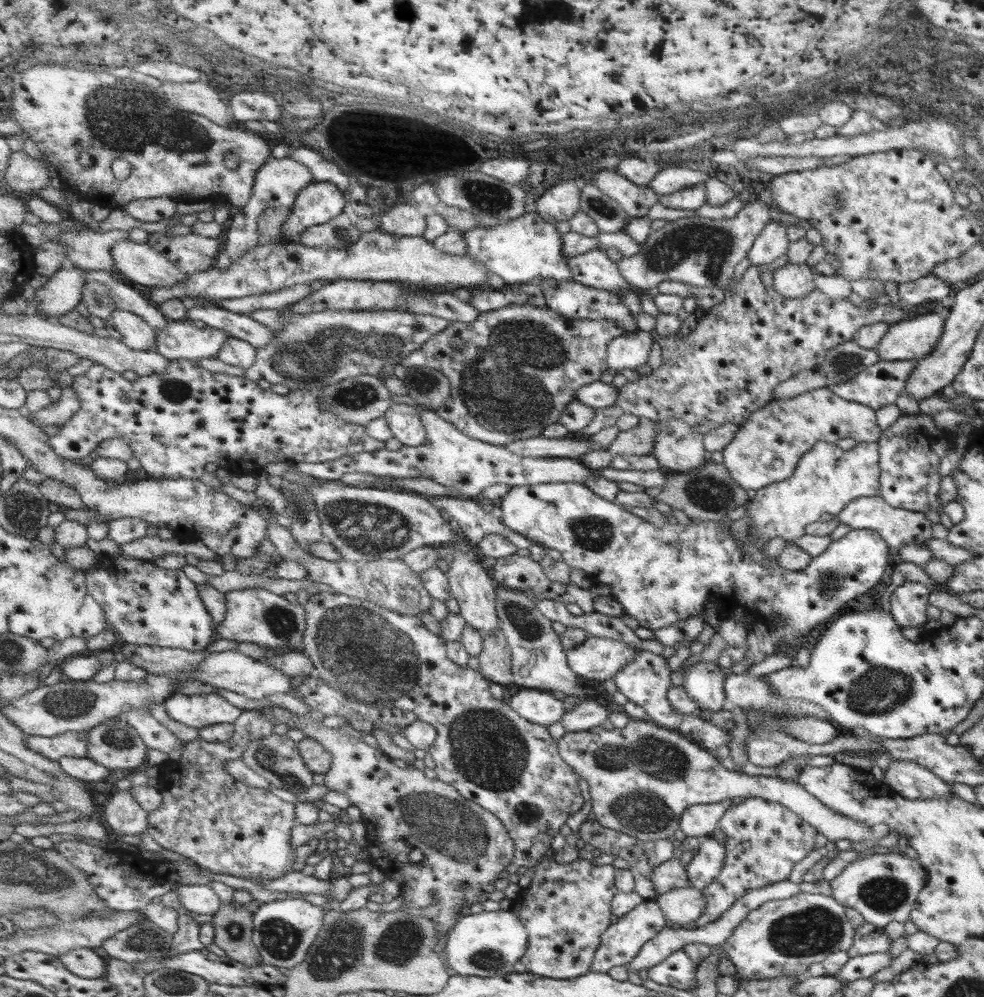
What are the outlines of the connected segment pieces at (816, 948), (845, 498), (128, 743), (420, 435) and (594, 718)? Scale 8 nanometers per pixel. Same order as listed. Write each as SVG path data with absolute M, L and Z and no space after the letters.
M798 892L786 899L769 900L751 910L746 918L736 926L734 932L722 945L726 956L736 968L736 978L742 980L774 980L782 976L807 975L811 964L822 962L828 954L838 950L846 952L854 942L854 927L848 920L846 908L823 892L818 894Z
M818 441L805 452L797 462L794 474L786 480L773 483L772 486L762 487L754 494L754 499L746 503L749 514L752 517L752 537L765 547L772 538L781 536L784 540L796 540L805 533L806 525L819 521L822 514L837 516L845 508L846 504L855 498L863 496L878 496L880 494L880 468L878 459L878 442L858 443L851 450L843 450L836 443Z
M125 718L95 727L89 732L89 757L110 770L129 773L147 765L148 746Z
M394 404L384 416L388 420L395 437L404 445L422 446L429 438L429 432L420 415L418 406Z
M588 700L579 706L568 709L565 718L561 721L566 732L583 732L602 726L610 719L611 713L596 700Z

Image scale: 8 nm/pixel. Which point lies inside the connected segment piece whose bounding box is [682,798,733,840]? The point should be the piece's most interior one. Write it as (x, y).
(700, 820)

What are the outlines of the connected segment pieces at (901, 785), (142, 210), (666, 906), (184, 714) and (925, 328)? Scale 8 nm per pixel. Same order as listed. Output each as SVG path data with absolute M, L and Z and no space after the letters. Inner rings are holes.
M893 760L884 772L890 789L911 799L948 799L954 796L946 782L916 762Z
M170 196L143 198L120 209L142 222L160 222L177 214L178 200Z
M690 886L672 889L668 893L658 894L654 899L662 906L668 922L673 922L674 926L694 921L702 923L706 904L699 888Z
M175 693L172 698L168 698L165 708L174 720L198 730L221 723L238 725L245 712L218 693L206 695Z
M930 313L888 325L876 347L880 360L917 362L930 355L942 335L944 321L946 318Z

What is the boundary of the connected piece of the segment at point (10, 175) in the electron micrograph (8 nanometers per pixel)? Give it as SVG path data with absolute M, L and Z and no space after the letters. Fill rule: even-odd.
M20 151L12 153L5 180L9 189L30 194L50 186L51 176L54 174L54 170L44 162L33 158L26 151Z

